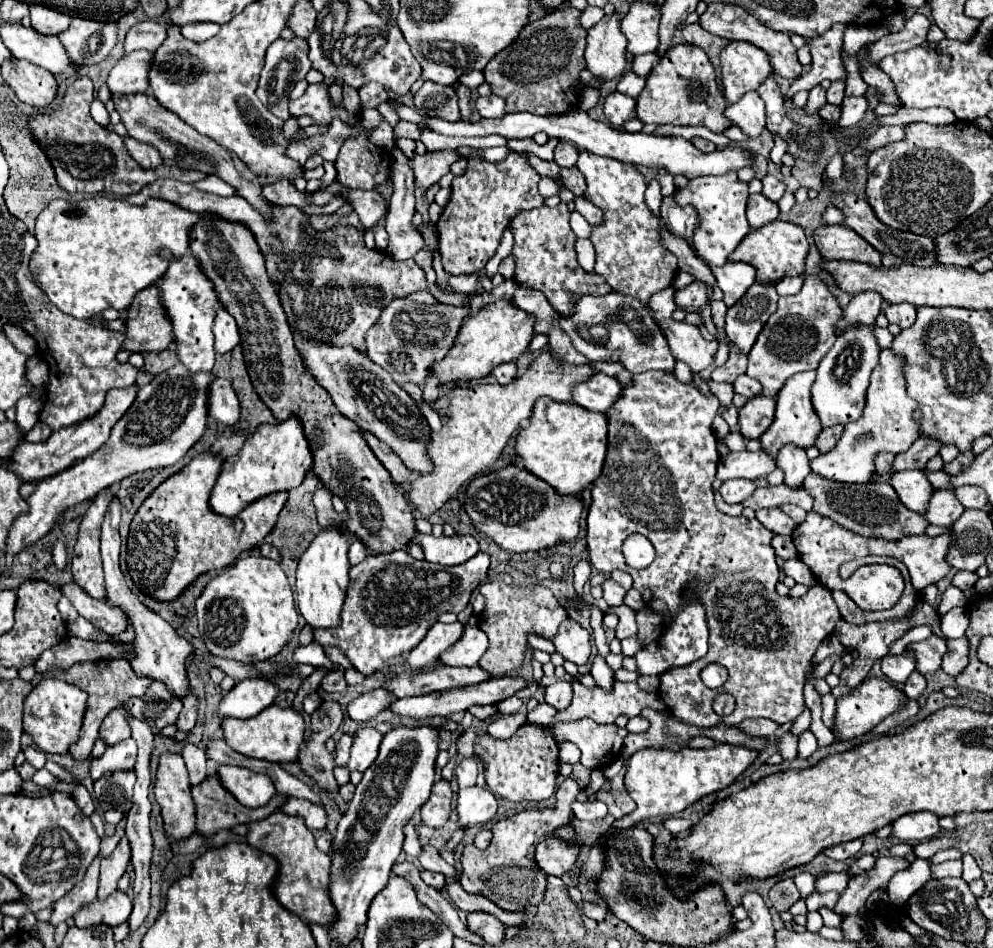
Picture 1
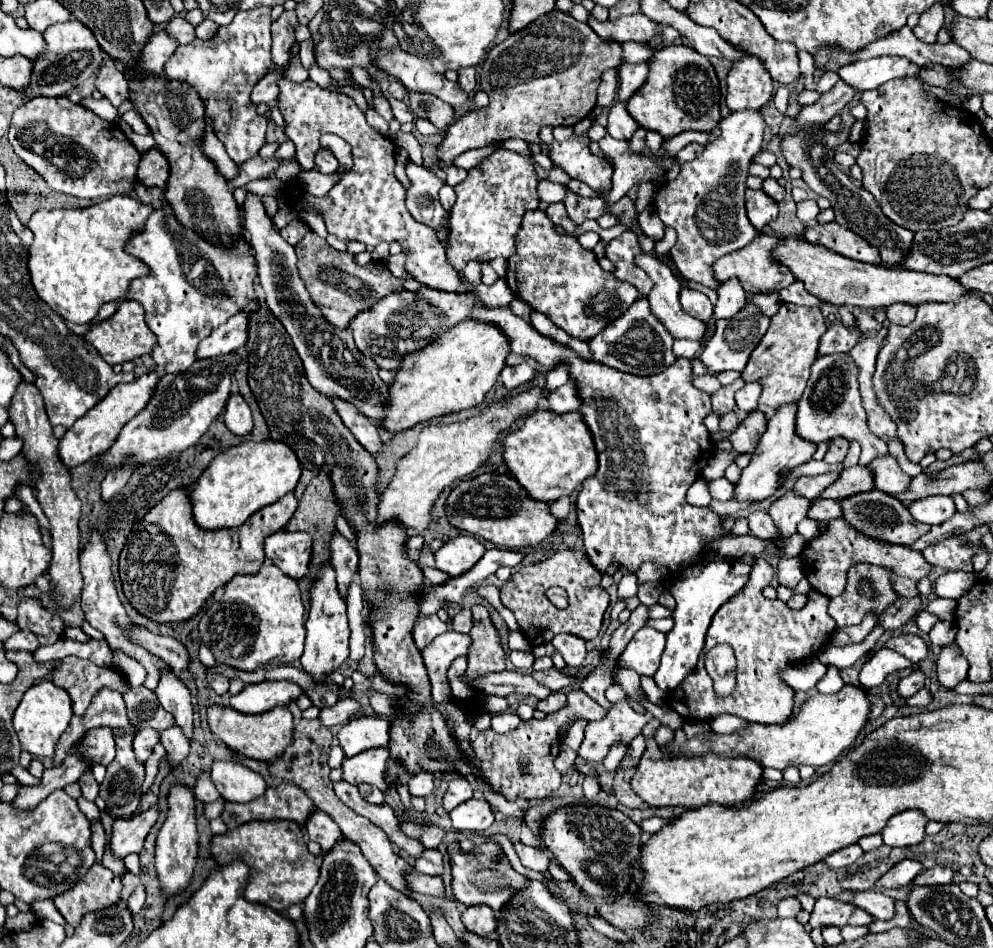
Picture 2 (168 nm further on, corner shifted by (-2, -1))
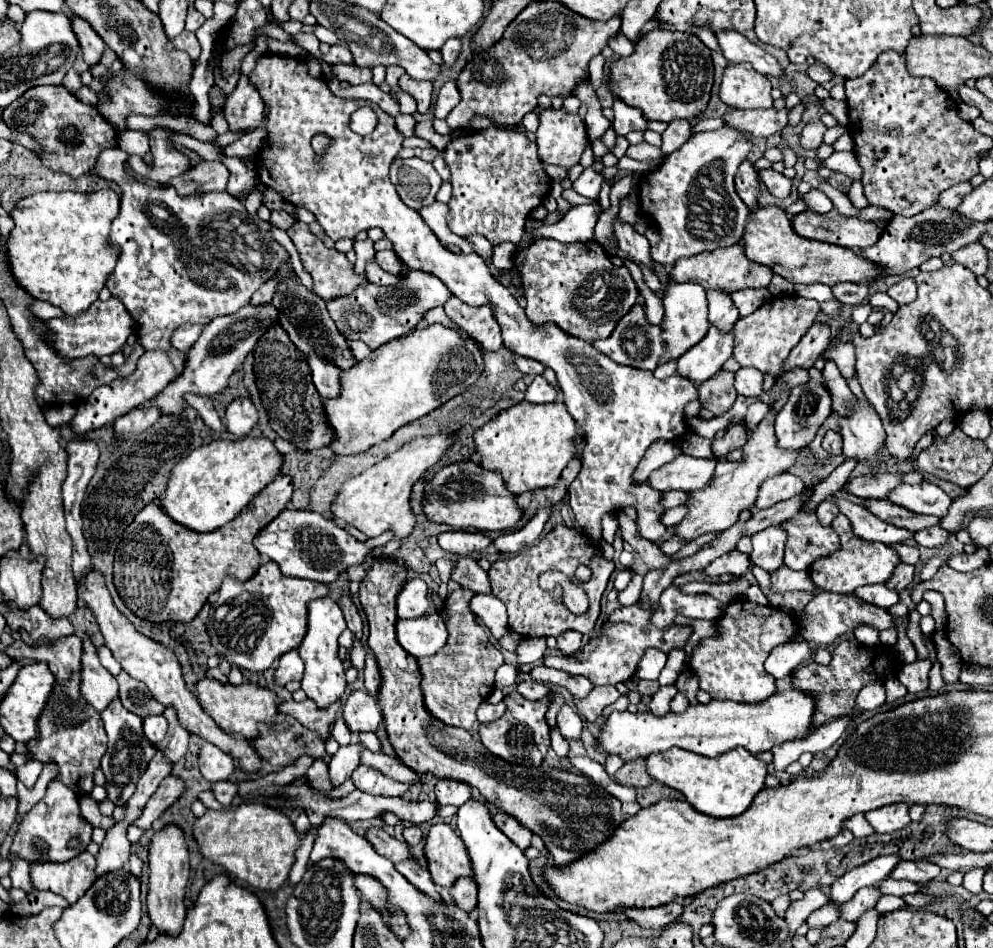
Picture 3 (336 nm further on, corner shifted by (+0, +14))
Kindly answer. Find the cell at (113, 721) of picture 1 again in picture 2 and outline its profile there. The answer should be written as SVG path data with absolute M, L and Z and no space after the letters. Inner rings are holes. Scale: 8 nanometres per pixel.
M94 728L94 730L88 730L84 734L84 738L80 740L80 752L84 754L84 758L90 762L90 764L110 764L116 756L116 738L112 736L112 728Z

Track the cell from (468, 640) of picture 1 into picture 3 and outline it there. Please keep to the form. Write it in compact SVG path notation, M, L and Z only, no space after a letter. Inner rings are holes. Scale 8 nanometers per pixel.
M428 613L426 617L416 619L398 619L396 621L396 639L406 653L412 657L434 655L446 645L448 631L444 619L438 613Z

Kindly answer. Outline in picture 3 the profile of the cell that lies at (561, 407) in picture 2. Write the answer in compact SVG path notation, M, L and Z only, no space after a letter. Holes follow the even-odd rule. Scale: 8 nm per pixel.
M534 377L532 385L526 389L526 401L528 403L534 403L534 405L542 405L542 403L552 403L556 401L558 397L558 391L548 385L548 381L544 377Z

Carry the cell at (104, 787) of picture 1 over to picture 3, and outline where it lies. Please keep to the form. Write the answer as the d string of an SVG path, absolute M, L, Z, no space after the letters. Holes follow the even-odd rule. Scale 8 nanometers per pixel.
M114 699L100 715L108 735L108 751L102 757L102 771L106 775L106 793L114 805L124 805L134 793L138 777L142 777L142 773L146 771L156 749L154 745L150 745L150 741L146 741L146 735L142 733L142 719L130 713L118 699Z

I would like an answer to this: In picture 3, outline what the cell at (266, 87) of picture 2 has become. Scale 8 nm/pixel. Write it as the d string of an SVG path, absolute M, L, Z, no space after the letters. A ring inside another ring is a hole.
M242 75L232 95L226 99L224 107L224 119L228 121L228 131L254 131L264 115L264 103L254 85L248 83L248 79Z

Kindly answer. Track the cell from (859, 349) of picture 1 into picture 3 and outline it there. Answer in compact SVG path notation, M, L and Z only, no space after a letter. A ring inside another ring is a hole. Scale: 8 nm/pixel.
M810 369L810 383L808 385L802 385L802 387L796 387L792 389L790 393L790 399L788 403L782 407L782 411L776 415L776 421L774 421L774 431L776 431L776 437L778 437L778 447L782 449L792 449L792 451L802 451L816 435L818 427L826 421L826 417L830 415L830 395L828 391L820 385L820 379L822 379L822 371L818 369Z

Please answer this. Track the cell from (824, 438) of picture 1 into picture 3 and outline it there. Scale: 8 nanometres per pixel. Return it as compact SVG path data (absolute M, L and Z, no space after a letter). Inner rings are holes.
M826 431L824 439L822 439L822 447L830 453L830 455L840 455L842 453L842 437L838 431Z

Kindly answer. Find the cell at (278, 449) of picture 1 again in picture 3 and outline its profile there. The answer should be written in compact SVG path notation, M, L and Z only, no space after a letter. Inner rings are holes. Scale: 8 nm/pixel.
M242 437L236 441L214 441L194 449L170 471L170 481L160 497L164 513L190 531L210 533L232 521L278 473L282 455L266 437Z

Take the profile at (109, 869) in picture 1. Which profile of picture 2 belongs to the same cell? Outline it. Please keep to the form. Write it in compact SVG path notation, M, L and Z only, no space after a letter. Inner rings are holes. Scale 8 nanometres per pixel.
M156 806L148 808L146 812L142 812L132 820L118 818L112 826L112 838L110 838L112 856L124 860L128 854L140 854L144 846L144 838L156 820L158 820Z

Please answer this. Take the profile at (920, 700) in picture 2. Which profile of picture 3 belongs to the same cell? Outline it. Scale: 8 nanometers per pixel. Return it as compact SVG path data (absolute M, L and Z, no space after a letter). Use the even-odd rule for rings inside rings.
M934 661L934 667L930 669L930 691L940 691L944 687L944 679L940 673L940 663Z

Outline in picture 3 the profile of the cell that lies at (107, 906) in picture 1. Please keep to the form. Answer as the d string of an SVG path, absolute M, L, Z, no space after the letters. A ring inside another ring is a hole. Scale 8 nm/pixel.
M84 851L66 863L30 865L30 883L38 891L52 891L68 903L74 903L96 881L94 863L94 855Z

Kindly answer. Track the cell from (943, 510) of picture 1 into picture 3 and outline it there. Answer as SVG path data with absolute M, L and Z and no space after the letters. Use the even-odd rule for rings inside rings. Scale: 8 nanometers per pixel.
M926 481L918 485L900 483L892 493L888 493L888 501L904 509L910 509L912 513L936 517L944 517L952 503L952 499L938 485Z

